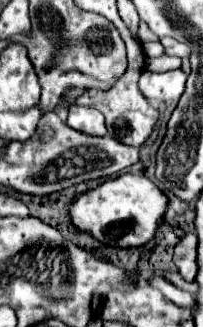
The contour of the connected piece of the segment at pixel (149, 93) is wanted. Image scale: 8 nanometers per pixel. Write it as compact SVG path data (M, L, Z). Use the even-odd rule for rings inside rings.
M146 70L138 84L140 84L140 92L148 100L172 102L172 100L180 100L186 84L186 74L182 70L170 70L164 74Z

